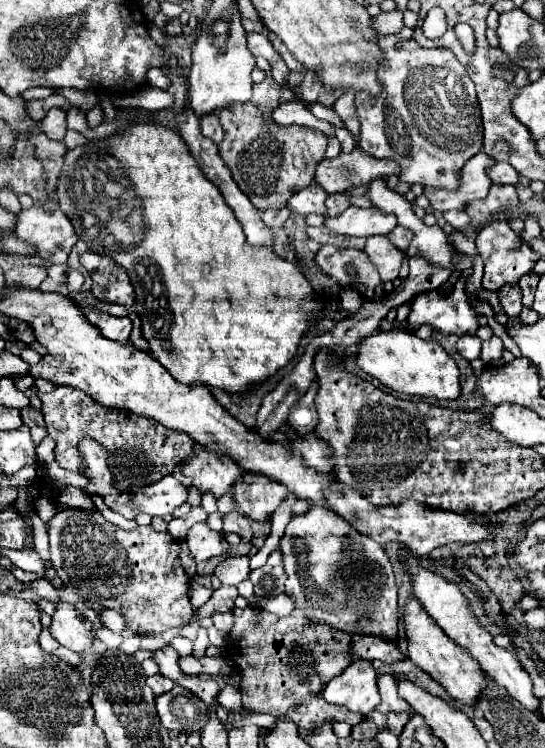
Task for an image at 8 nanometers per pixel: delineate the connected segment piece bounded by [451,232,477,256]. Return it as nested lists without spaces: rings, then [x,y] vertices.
[[[459,232],[451,233],[453,244],[457,246],[462,253],[468,254],[470,256],[475,256],[477,254],[475,242],[466,238],[463,234]]]

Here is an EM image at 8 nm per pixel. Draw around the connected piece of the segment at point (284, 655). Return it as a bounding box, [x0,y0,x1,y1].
[226,606,366,732]

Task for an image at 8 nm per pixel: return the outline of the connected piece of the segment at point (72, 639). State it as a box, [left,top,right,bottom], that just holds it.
[48,602,94,652]

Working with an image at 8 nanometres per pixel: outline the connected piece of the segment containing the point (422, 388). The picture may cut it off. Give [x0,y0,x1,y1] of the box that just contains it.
[358,332,460,400]

